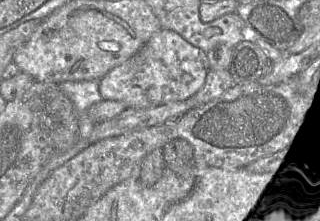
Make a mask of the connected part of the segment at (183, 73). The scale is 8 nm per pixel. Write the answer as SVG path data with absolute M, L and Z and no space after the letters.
M162 28L135 55L99 80L99 92L102 100L120 101L135 109L152 108L191 98L205 85L209 71L206 52Z

